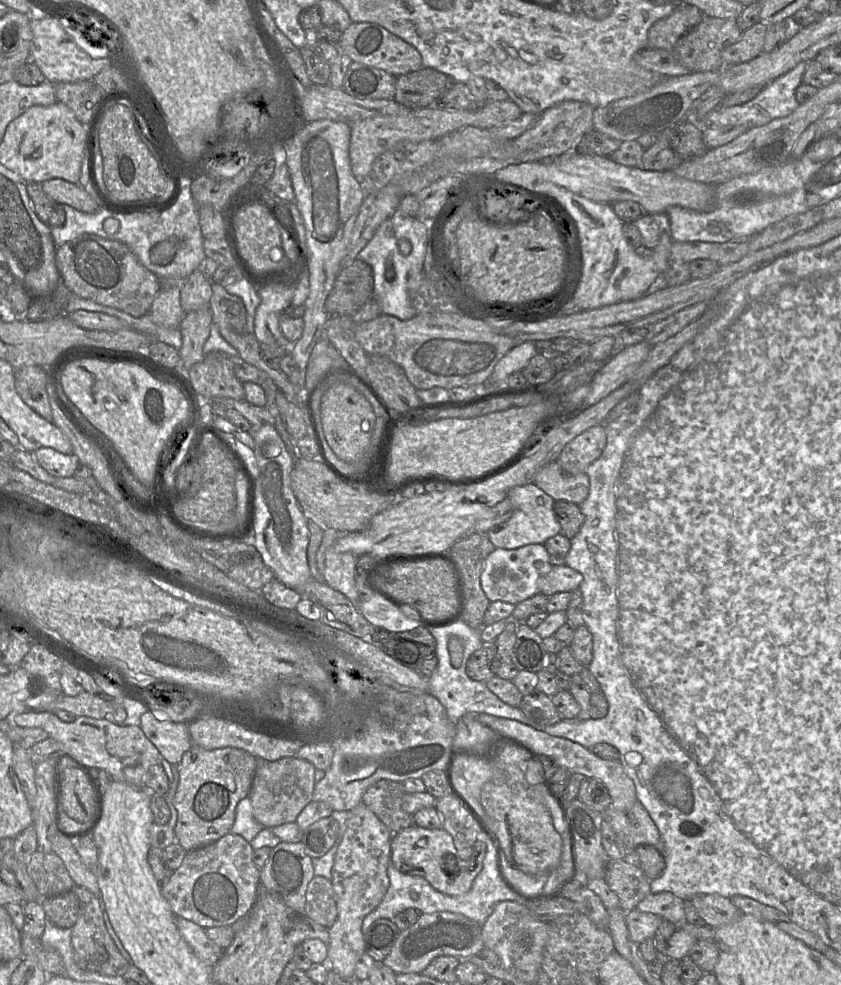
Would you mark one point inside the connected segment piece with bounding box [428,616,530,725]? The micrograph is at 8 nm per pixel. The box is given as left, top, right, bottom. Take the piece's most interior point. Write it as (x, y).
(460, 696)

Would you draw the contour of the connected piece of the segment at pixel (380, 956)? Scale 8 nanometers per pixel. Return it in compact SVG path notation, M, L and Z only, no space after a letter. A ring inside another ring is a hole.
M381 918L373 922L364 934L365 953L376 963L382 963L395 944L400 930L390 920Z

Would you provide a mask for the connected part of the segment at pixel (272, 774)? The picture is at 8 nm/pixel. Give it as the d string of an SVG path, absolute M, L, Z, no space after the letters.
M297 757L259 762L250 790L253 816L265 828L295 822L302 810L313 800L315 766Z

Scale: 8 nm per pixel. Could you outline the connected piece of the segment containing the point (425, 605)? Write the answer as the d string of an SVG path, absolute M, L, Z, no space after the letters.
M442 559L416 562L388 561L370 578L371 586L392 602L414 610L424 622L434 622L453 614L457 607L455 577L451 564Z

